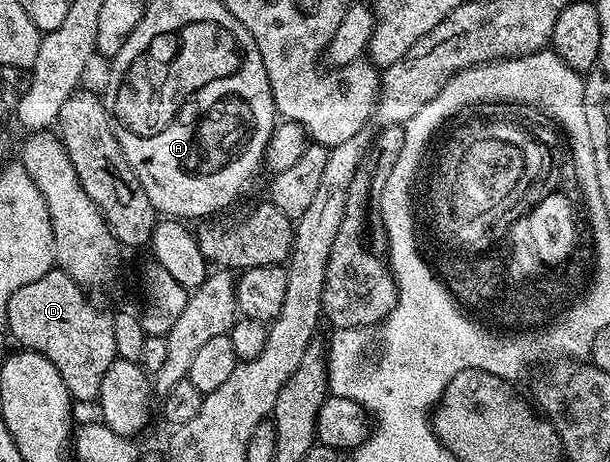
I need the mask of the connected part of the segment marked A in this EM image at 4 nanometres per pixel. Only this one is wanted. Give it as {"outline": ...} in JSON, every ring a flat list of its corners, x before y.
{"outline":[[251,32,243,34,243,38,247,38,247,40,245,40,245,48,247,48,247,54,249,54,249,58,251,58,251,64,245,64,239,74,221,74,221,76,209,78,207,82,203,82,203,84,199,84,199,86,193,86,193,88,181,98,181,102,177,104,177,108,175,108,173,114,171,114,171,118,167,120,169,126,167,126,161,134,155,134,155,136,131,136,127,130,121,130,121,128,119,128,119,126,121,126,119,120,113,120,113,131,119,140,119,148,127,160,127,164,131,164,135,176,139,176,139,184,143,184,143,192,147,192,147,196,151,200,154,210,160,212,162,215,172,216,177,220,190,220,189,218,205,220,210,216,220,215,217,213,219,213,220,210,227,209,228,206,244,192,245,185,252,180,253,173,256,172,257,166,259,170,259,167,262,165,265,157,265,149,269,143,269,137,273,134,275,125,273,97,271,96,271,84,267,80,267,68,263,68,263,56,259,56,259,48,255,44]]}

